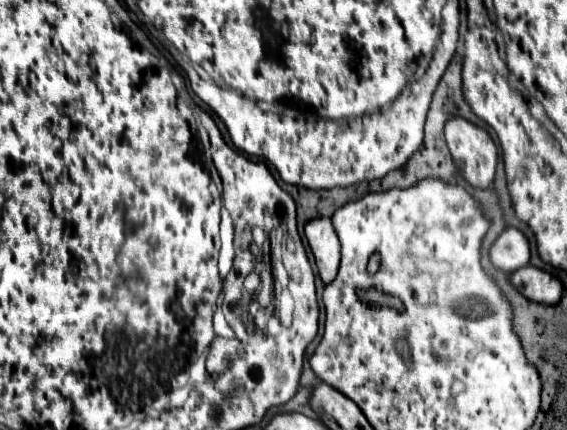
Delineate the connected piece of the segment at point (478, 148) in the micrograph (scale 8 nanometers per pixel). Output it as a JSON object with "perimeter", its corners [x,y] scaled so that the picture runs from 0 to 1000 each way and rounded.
{"perimeter":[[[799,267],[785,286],[785,323],[817,412],[834,435],[862,435],[869,426],[880,365],[866,314],[820,272]]]}

